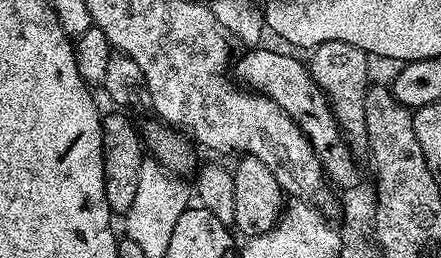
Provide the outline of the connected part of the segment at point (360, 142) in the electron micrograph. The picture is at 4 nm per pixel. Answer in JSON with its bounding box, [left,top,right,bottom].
[306,41,369,150]

